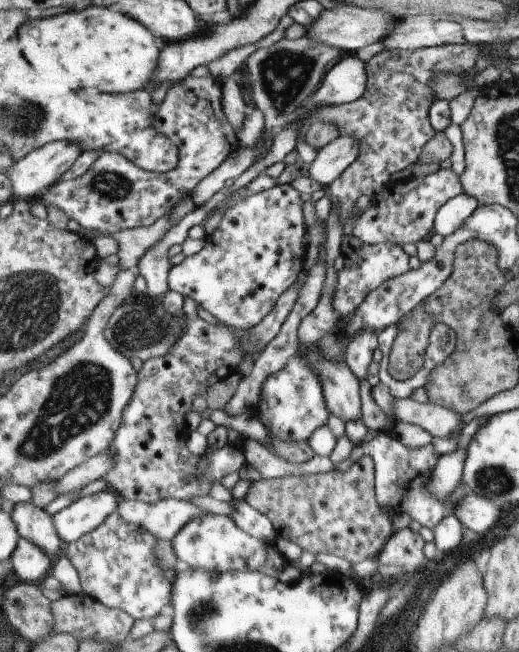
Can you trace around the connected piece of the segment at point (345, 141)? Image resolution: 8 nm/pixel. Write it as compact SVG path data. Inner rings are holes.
M339 136L317 152L309 169L309 177L323 188L329 187L356 162L360 155L360 144L354 136Z

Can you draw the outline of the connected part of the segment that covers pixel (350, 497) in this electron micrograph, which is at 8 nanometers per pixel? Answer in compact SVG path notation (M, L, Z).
M371 457L361 459L345 472L335 469L328 473L309 476L262 478L259 481L253 481L246 499L251 506L269 517L275 525L277 536L297 543L311 555L329 553L354 564L366 558L379 556L385 543L395 533L389 518L381 512L381 505L376 497L376 466Z

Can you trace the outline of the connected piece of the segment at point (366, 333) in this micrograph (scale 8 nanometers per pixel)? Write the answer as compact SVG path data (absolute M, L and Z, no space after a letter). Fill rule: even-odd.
M365 329L348 342L346 361L360 382L367 378L367 368L373 360L373 352L380 344L378 336L379 332Z

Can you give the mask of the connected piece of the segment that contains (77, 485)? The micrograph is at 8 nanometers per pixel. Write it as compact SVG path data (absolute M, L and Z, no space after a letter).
M111 451L102 452L91 460L84 462L75 470L68 472L56 482L58 495L69 494L89 486L91 482L104 478L108 472L113 470L116 458Z

